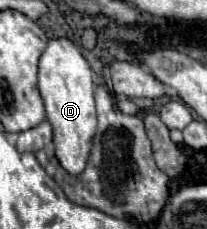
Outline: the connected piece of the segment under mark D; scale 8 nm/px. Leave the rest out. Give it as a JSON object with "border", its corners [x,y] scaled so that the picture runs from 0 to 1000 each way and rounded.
{"border":[[[246,170],[188,258],[188,406],[227,476],[227,528],[256,555],[266,694],[333,764],[382,764],[411,738],[469,511],[449,432],[449,310],[391,223],[333,170]]]}

